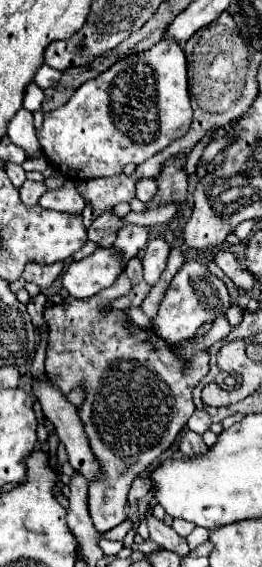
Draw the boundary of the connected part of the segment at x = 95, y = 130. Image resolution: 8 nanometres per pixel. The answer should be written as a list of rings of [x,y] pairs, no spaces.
[[[164,37],[160,43],[152,45],[150,49],[146,51],[140,51],[140,53],[134,53],[134,55],[128,55],[120,61],[116,61],[110,69],[106,69],[102,75],[86,81],[78,93],[74,93],[70,97],[70,101],[60,107],[60,109],[54,109],[54,111],[48,111],[44,113],[44,123],[40,129],[36,129],[36,137],[40,141],[40,147],[46,155],[46,159],[68,179],[72,181],[84,181],[84,179],[92,179],[92,177],[112,177],[112,175],[118,175],[122,173],[122,167],[128,165],[128,163],[134,163],[134,165],[140,165],[144,163],[146,159],[150,159],[152,155],[160,153],[162,149],[166,149],[174,139],[180,139],[182,135],[186,135],[190,123],[192,123],[192,107],[190,107],[190,95],[188,95],[188,71],[186,71],[186,53],[182,49],[182,45],[176,41],[176,39],[170,39],[170,37]]]

